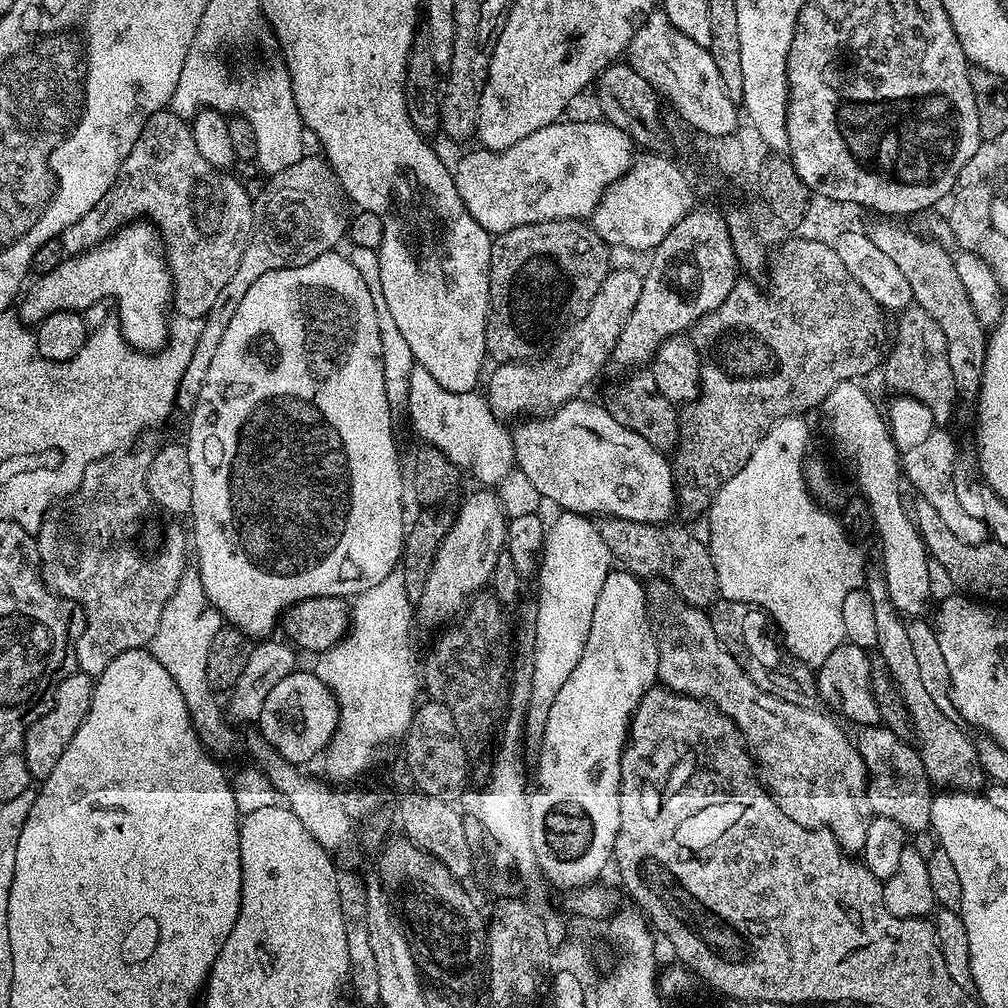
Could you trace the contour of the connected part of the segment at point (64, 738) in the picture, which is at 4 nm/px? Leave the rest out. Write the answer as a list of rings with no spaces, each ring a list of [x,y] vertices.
[[[79,670],[72,672],[70,678],[66,678],[56,687],[56,697],[50,710],[42,714],[42,718],[38,718],[34,726],[28,728],[28,733],[24,736],[24,757],[33,781],[43,782],[54,770],[54,766],[58,766],[58,758],[66,754],[66,746],[70,746],[74,734],[78,734],[78,726],[82,726],[90,710],[93,687],[93,677]]]

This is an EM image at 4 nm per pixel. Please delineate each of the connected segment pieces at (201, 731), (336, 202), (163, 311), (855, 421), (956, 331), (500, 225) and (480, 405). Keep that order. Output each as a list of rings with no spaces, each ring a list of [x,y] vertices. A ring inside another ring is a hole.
[[[189,566],[185,568],[170,602],[166,602],[166,610],[162,610],[162,622],[158,622],[158,630],[150,645],[152,656],[162,662],[164,669],[172,673],[174,682],[178,682],[183,697],[186,698],[186,710],[190,714],[194,730],[200,735],[200,741],[217,758],[230,755],[236,744],[238,748],[238,736],[236,740],[236,732],[231,728],[233,725],[226,719],[225,709],[221,701],[220,704],[216,701],[217,693],[208,680],[210,645],[214,642],[214,632],[221,626],[221,614],[206,598],[199,571]]]
[[[305,154],[301,160],[294,162],[294,166],[286,166],[286,170],[267,177],[268,185],[260,193],[255,193],[252,202],[250,242],[246,242],[246,250],[242,250],[242,262],[238,262],[238,270],[234,270],[234,278],[230,278],[230,282],[226,282],[226,287],[218,294],[214,306],[210,306],[208,315],[203,317],[200,333],[195,340],[194,354],[190,354],[190,366],[186,366],[186,374],[182,374],[182,382],[178,386],[175,407],[179,411],[181,408],[184,414],[191,413],[198,394],[202,394],[202,386],[206,386],[206,373],[210,371],[214,354],[222,342],[222,334],[226,334],[226,326],[230,326],[230,318],[234,318],[234,310],[238,310],[246,290],[250,290],[250,286],[254,286],[254,282],[258,282],[258,278],[262,278],[262,274],[270,274],[274,270],[283,268],[306,266],[306,262],[314,262],[314,258],[341,247],[340,239],[344,240],[346,236],[346,217],[344,218],[340,213],[342,193],[335,176],[332,175],[331,168],[328,167],[327,160],[319,155],[316,156]]]
[[[147,222],[125,224],[124,227],[113,232],[107,240],[103,240],[101,244],[95,244],[87,252],[65,258],[58,266],[54,266],[54,270],[50,270],[50,274],[36,276],[27,285],[23,295],[19,297],[19,319],[29,326],[35,326],[55,312],[79,312],[83,314],[90,306],[94,306],[94,302],[99,300],[112,302],[112,299],[116,299],[114,312],[115,315],[116,312],[120,315],[118,323],[124,341],[138,352],[147,352],[149,354],[159,352],[170,339],[170,333],[168,333],[168,308],[170,312],[170,305],[174,300],[172,275],[161,248],[160,234],[151,224]]]
[[[856,380],[838,382],[830,394],[826,394],[822,405],[832,444],[840,451],[844,460],[852,463],[856,475],[855,491],[869,504],[873,518],[875,539],[880,539],[880,552],[884,555],[884,581],[890,590],[890,598],[902,614],[909,612],[912,618],[920,618],[924,607],[932,600],[927,564],[930,559],[924,540],[916,528],[916,521],[904,509],[904,496],[900,493],[902,469],[900,466],[901,449],[896,448],[897,437],[888,428],[882,408],[872,401],[872,396]]]
[[[882,223],[886,224],[876,224],[870,229],[874,246],[878,246],[878,250],[882,250],[882,254],[886,254],[886,258],[890,258],[890,262],[894,262],[898,270],[902,270],[906,282],[910,282],[914,304],[926,310],[938,322],[939,329],[946,338],[946,354],[950,357],[950,370],[954,373],[957,397],[961,401],[979,400],[989,333],[986,326],[978,322],[978,314],[972,309],[966,286],[962,286],[962,278],[956,269],[956,260],[944,253],[942,245],[907,232],[900,225],[903,223]]]
[[[603,119],[576,120],[573,124],[557,122],[526,134],[522,142],[514,142],[501,152],[475,150],[468,152],[454,164],[458,198],[466,210],[489,234],[509,232],[518,226],[537,224],[543,220],[584,220],[591,217],[604,193],[616,181],[623,178],[634,163],[634,145],[629,136],[618,126],[609,124]]]
[[[416,366],[413,369],[408,376],[408,416],[412,419],[413,430],[424,439],[425,445],[446,454],[446,458],[450,458],[457,468],[469,468],[484,486],[497,479],[496,468],[508,470],[515,465],[512,432],[504,429],[507,427],[497,420],[487,399],[479,391],[442,390],[425,368]]]

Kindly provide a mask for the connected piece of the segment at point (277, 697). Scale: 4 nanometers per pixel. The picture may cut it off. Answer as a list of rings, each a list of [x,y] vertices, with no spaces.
[[[297,670],[291,672],[286,678],[282,678],[282,682],[278,682],[278,686],[274,686],[274,690],[270,690],[270,694],[266,697],[266,706],[262,706],[258,731],[261,736],[267,738],[270,746],[274,746],[274,750],[279,756],[286,758],[292,764],[304,766],[307,765],[307,760],[314,759],[319,752],[321,755],[327,749],[338,725],[340,725],[340,711],[332,691],[316,677],[315,671]]]

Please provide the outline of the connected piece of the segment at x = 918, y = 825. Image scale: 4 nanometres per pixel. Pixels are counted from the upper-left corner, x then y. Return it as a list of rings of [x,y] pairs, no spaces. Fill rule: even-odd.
[[[864,726],[857,732],[854,743],[868,771],[868,809],[873,817],[890,818],[908,834],[927,833],[932,826],[930,806],[934,794],[919,751],[911,743],[908,745],[905,737],[883,726]]]

